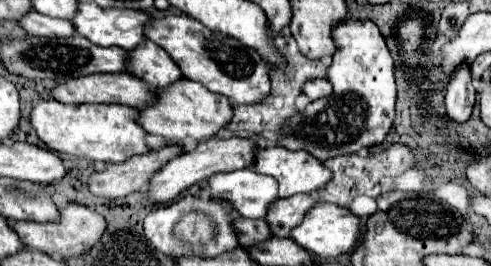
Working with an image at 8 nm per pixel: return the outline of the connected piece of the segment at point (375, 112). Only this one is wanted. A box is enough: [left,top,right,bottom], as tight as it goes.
[280,18,396,162]

